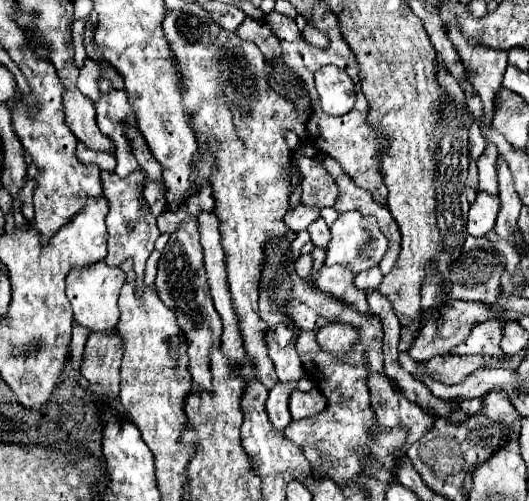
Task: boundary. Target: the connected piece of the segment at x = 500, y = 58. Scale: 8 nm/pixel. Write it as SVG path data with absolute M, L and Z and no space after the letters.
M458 22L447 27L448 37L460 53L460 59L468 67L468 77L474 89L478 91L484 103L484 121L492 121L494 115L494 95L502 87L502 75L508 65L508 51L488 49L488 47L472 47L464 39Z

